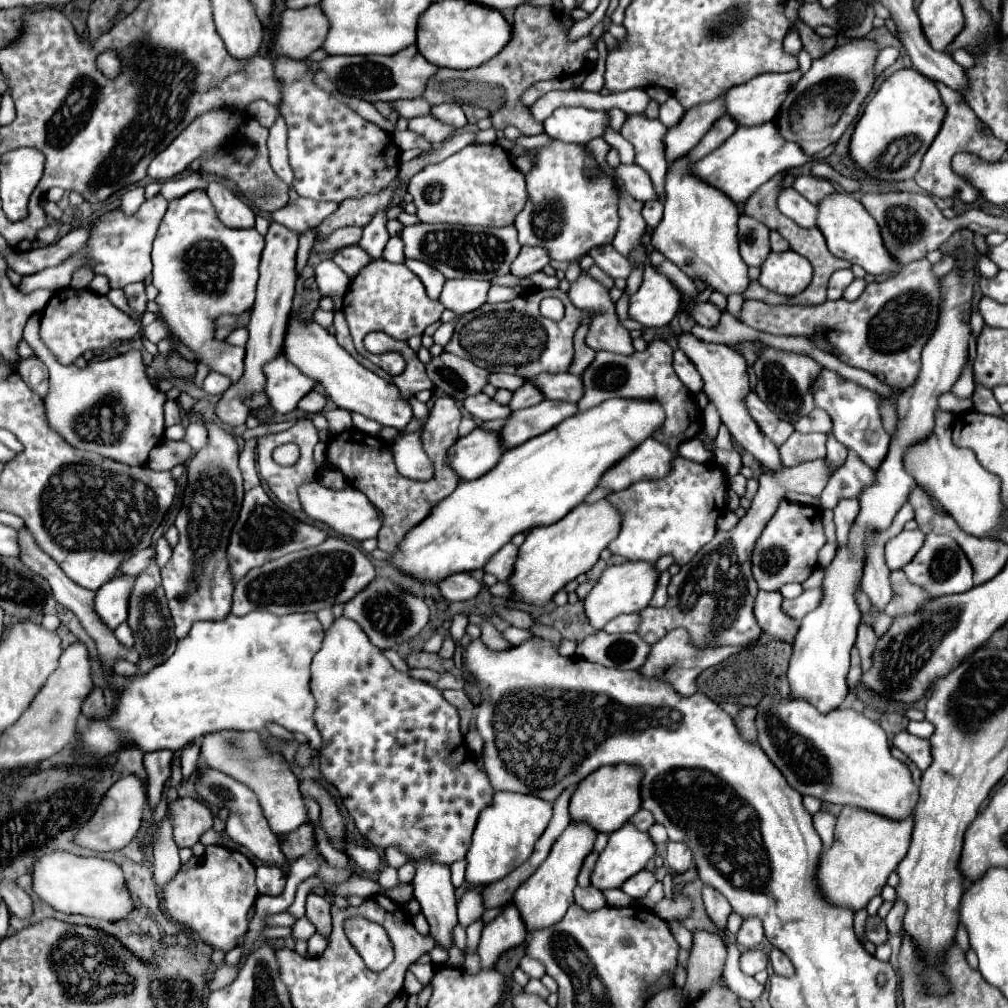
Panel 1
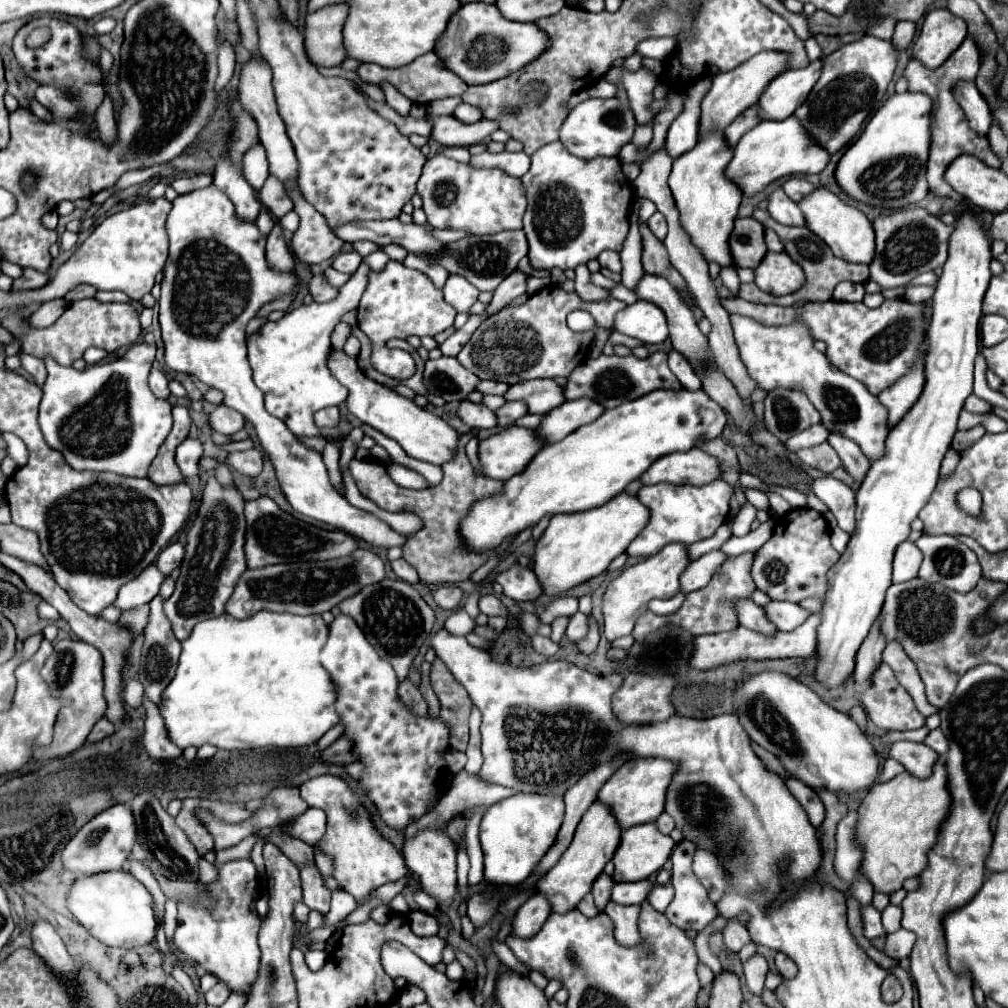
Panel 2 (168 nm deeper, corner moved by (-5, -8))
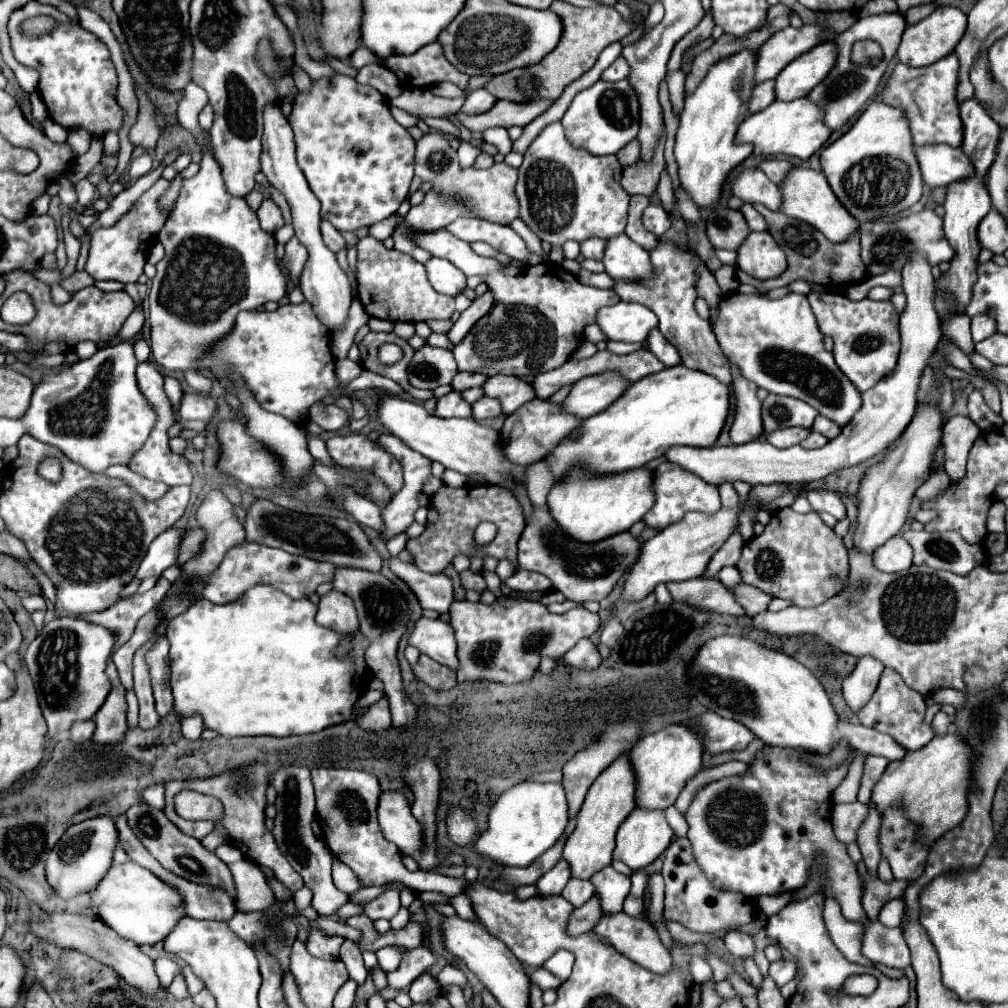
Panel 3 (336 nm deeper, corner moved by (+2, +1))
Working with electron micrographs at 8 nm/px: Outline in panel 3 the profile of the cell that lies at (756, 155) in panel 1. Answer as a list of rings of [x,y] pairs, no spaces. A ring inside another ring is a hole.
[[[805,98],[791,100],[791,102],[775,100],[765,110],[751,114],[749,118],[743,120],[743,124],[737,130],[735,144],[753,144],[755,156],[785,154],[785,156],[809,160],[825,144],[829,134],[831,134],[831,130],[823,124],[823,112],[813,102],[809,102]]]

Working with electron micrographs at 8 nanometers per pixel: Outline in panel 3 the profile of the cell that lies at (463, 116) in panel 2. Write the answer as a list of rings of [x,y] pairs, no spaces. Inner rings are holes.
[[[473,90],[467,94],[465,104],[461,108],[463,114],[479,114],[485,112],[487,108],[491,108],[495,104],[495,96],[491,96],[487,90]]]

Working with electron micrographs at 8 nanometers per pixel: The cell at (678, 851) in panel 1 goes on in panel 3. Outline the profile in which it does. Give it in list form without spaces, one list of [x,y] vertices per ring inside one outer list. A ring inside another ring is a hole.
[[[673,838],[665,850],[663,862],[663,880],[665,880],[665,920],[675,920],[695,932],[717,932],[737,924],[747,924],[753,920],[757,906],[753,900],[745,898],[739,892],[723,892],[713,888],[703,872],[697,868],[691,856],[691,842],[687,838]]]

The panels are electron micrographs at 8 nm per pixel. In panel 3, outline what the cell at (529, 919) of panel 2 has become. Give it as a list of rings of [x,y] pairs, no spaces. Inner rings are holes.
[[[559,860],[555,864],[555,868],[551,868],[551,872],[547,872],[545,876],[539,878],[537,886],[537,896],[557,896],[563,892],[565,884],[569,882],[569,866],[565,864],[565,860]]]

